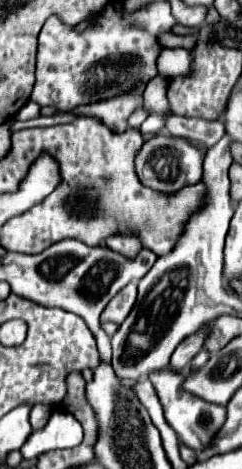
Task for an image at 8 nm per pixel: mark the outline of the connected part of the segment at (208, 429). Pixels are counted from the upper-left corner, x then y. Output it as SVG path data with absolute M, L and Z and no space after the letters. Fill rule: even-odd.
M164 367L160 371L152 371L150 373L150 381L156 389L156 395L164 407L164 417L168 421L168 425L176 431L176 435L194 451L202 451L204 447L208 447L212 443L212 439L216 437L216 433L220 431L224 419L226 419L226 409L222 405L216 403L208 403L188 391L182 389L184 383L184 375L178 371L172 371L170 367Z

